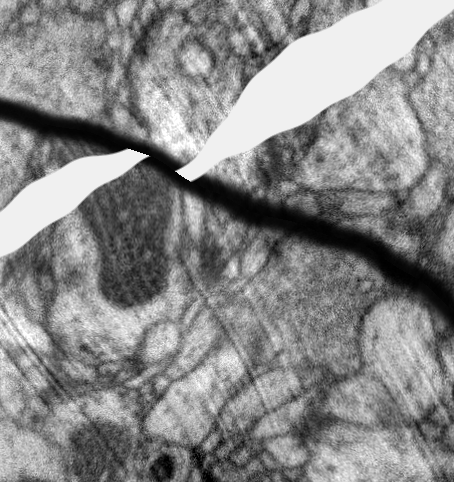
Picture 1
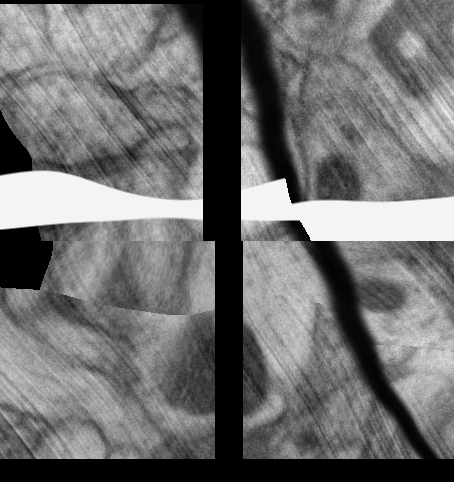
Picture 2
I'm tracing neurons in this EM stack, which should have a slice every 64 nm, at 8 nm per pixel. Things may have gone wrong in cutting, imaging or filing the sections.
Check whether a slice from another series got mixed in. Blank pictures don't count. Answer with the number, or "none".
none

